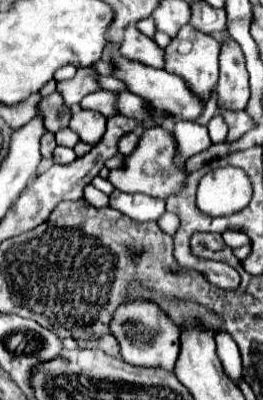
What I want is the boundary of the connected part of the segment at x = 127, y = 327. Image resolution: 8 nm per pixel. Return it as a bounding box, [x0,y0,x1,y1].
[108,299,180,371]

